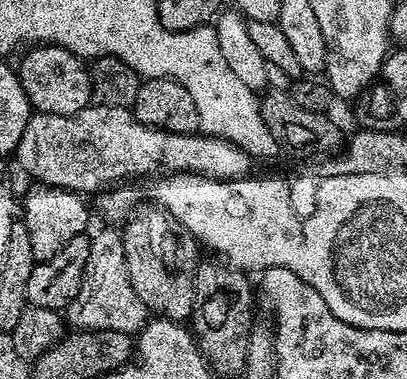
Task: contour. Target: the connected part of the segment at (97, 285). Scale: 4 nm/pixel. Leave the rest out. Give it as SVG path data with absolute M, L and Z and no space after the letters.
M106 226L95 234L89 235L88 264L84 268L82 290L76 295L73 302L66 307L64 318L74 330L119 330L134 336L141 331L148 321L148 311L144 300L136 296L136 288L132 288L132 280L128 280L128 268L124 264L124 246L121 233L117 229Z

